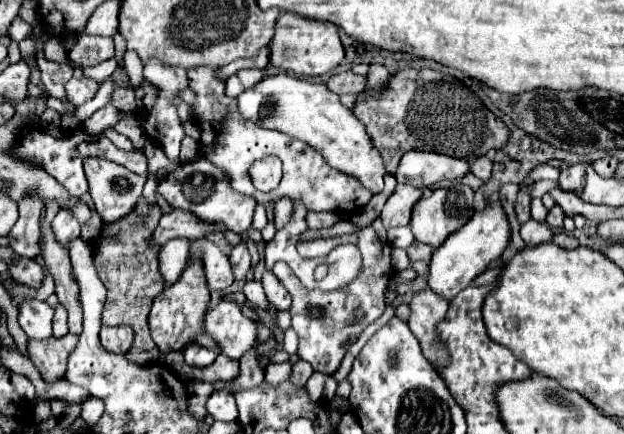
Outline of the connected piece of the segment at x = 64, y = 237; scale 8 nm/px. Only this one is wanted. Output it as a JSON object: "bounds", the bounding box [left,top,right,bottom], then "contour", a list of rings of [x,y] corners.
{"bounds":[52,209,80,247],"contour":[[[60,209],[60,211],[58,211],[58,215],[56,215],[54,221],[52,221],[52,229],[54,229],[54,233],[56,233],[56,239],[58,239],[64,247],[68,247],[70,239],[80,237],[80,223],[78,223],[78,221],[74,219],[74,215],[72,215],[70,211],[66,211],[66,209]]]}

